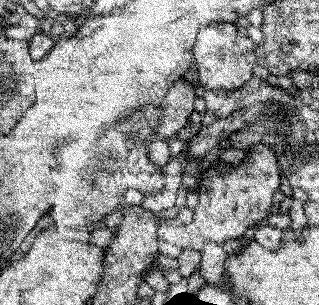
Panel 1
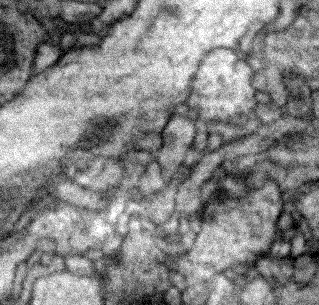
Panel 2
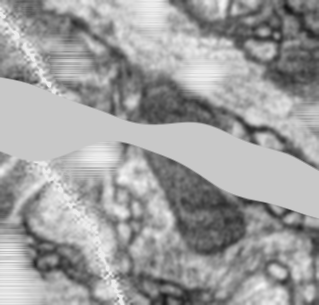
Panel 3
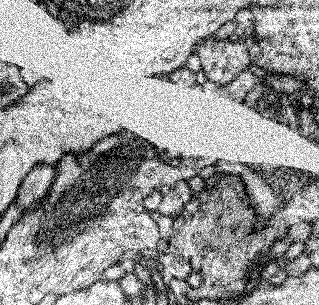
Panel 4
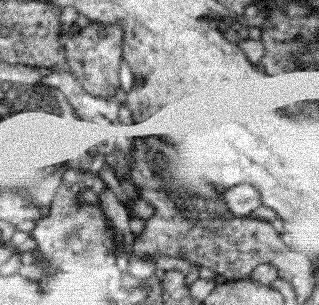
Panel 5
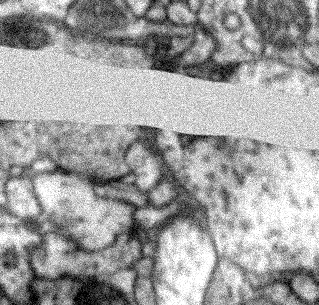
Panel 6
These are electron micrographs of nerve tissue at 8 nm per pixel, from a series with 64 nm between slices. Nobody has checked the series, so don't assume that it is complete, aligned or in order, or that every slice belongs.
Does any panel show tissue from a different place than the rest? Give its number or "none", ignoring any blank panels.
6

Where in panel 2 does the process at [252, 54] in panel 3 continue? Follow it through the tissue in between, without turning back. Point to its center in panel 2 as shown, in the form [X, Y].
[46, 56]

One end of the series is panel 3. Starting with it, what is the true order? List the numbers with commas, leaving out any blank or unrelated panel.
3, 4, 5, 1, 2

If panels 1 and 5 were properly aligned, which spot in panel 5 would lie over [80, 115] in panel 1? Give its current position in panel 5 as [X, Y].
[229, 159]

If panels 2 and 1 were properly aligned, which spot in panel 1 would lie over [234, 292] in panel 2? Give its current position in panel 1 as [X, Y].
[232, 265]

